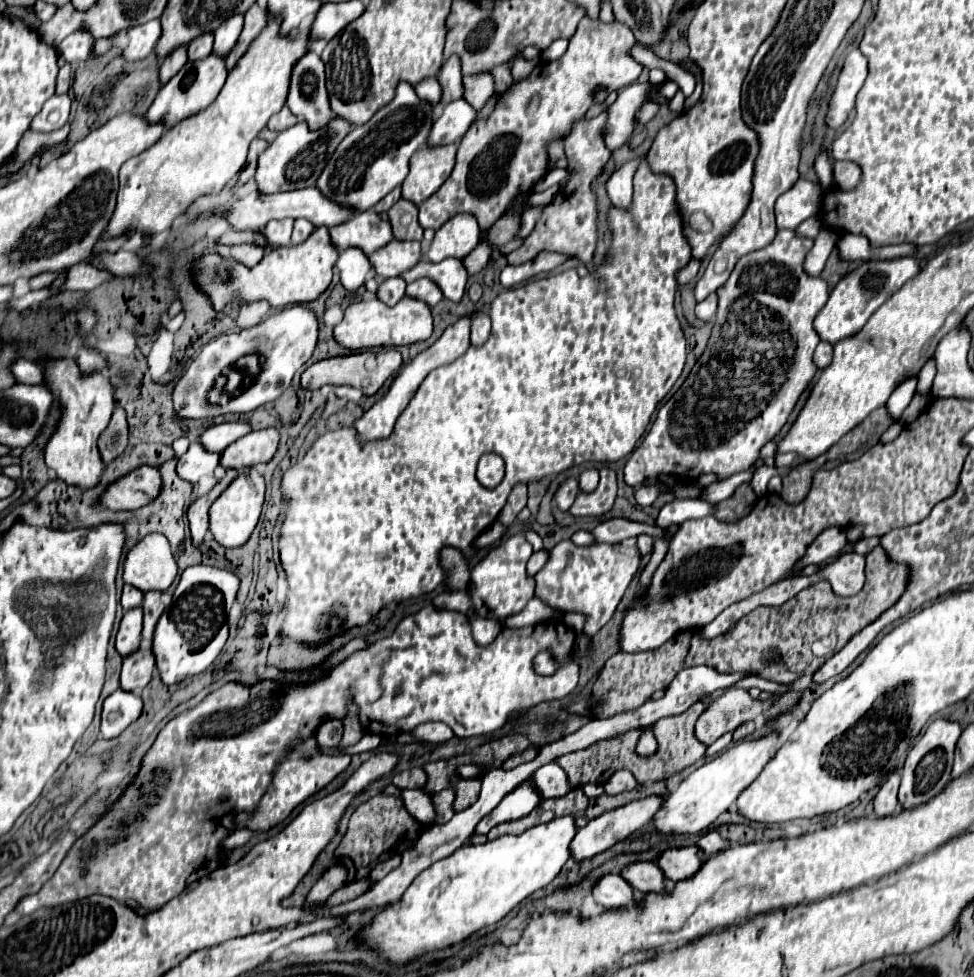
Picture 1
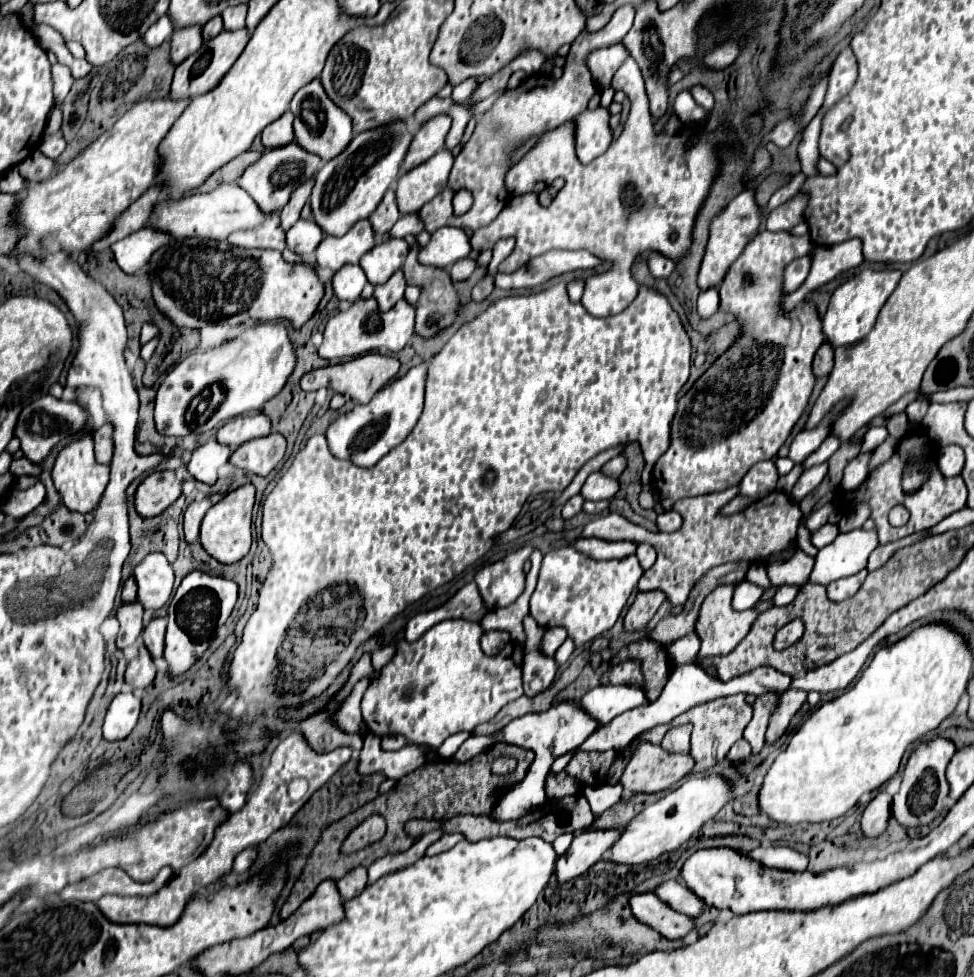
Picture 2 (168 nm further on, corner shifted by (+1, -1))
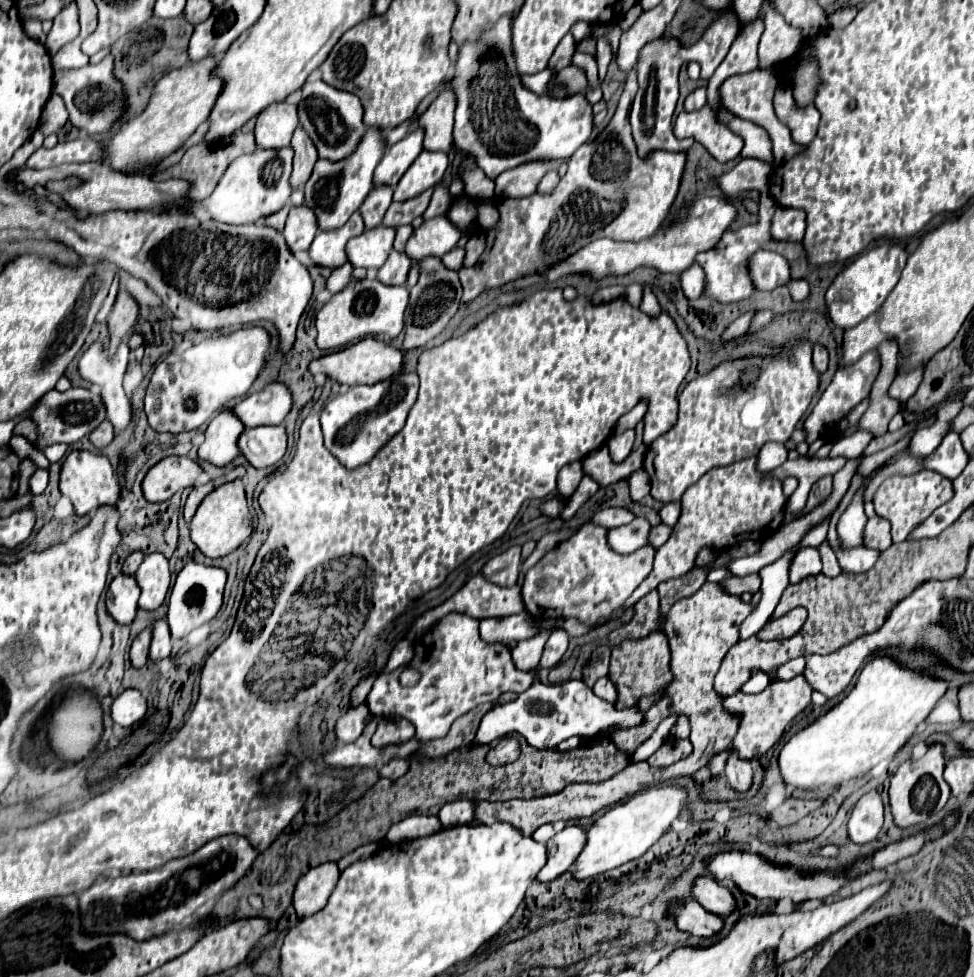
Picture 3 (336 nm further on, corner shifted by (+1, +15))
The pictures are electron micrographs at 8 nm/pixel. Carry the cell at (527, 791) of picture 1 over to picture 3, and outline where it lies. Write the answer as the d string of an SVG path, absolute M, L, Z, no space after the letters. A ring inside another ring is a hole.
M534 678L532 686L522 692L514 702L498 704L480 722L474 742L476 744L490 744L511 733L522 734L528 744L538 749L554 749L562 740L580 736L580 738L592 738L600 734L602 730L612 728L632 728L642 722L644 714L636 708L616 710L614 704L598 698L592 688L588 688L582 680L566 680L562 684L544 686L538 678Z

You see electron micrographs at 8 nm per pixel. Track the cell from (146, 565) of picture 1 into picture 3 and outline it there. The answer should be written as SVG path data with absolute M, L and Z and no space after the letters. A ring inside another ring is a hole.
M160 552L148 554L136 570L134 578L142 590L138 606L146 610L156 610L164 602L170 586L170 568L166 556Z

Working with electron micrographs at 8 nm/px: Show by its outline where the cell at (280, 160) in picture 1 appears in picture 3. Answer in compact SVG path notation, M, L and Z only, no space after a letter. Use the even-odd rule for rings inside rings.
M288 146L280 150L258 148L248 156L236 158L220 178L216 190L206 200L192 204L190 208L206 208L218 222L226 224L252 224L272 212L278 212L292 194L288 184L288 176L292 172L292 156L294 152Z

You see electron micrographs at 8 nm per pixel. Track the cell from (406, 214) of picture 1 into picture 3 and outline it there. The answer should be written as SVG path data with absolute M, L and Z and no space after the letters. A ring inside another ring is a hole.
M428 256L420 262L420 278L416 288L410 290L410 304L406 308L406 338L404 348L424 346L428 340L438 336L450 318L456 314L462 298L462 286L458 280L458 272L444 268L444 262L438 256Z

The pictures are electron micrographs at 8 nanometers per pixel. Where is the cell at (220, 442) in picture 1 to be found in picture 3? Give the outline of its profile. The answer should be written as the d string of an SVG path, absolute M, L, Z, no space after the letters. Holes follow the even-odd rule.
M274 382L268 384L262 392L250 394L244 400L240 400L232 408L232 412L246 428L274 426L284 420L284 416L290 412L290 406L292 406L292 396L288 388L280 382Z

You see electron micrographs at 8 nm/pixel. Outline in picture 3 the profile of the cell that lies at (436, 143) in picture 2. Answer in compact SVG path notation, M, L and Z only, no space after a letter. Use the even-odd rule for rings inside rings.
M416 126L404 140L396 142L394 146L388 148L384 158L380 160L376 172L374 172L374 182L378 184L390 184L396 186L402 174L408 170L408 166L416 160L416 156L424 150L424 128Z

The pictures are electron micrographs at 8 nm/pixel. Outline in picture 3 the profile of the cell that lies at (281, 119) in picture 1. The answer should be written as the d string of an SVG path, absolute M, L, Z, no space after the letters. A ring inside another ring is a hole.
M288 102L272 104L258 114L254 128L256 144L262 148L284 148L290 146L292 132L298 128L296 106Z

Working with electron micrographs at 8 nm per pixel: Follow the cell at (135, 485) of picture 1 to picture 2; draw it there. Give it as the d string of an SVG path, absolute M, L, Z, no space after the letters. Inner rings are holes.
M156 470L136 490L136 512L144 518L162 514L182 494L182 480L172 470Z

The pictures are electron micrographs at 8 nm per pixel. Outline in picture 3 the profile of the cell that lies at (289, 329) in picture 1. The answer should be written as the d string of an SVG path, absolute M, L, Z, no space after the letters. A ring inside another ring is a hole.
M260 326L236 330L232 334L218 334L200 344L188 348L180 356L166 356L158 362L150 386L146 390L144 410L148 422L156 432L180 434L184 430L196 430L210 420L230 400L242 398L252 382L266 366L266 354L270 350L270 334ZM194 398L194 410L186 408L186 400Z

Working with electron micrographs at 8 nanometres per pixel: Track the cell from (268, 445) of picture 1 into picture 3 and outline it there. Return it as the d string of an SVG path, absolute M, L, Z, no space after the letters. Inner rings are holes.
M256 426L246 428L238 440L240 452L254 468L266 468L276 464L286 452L284 426Z

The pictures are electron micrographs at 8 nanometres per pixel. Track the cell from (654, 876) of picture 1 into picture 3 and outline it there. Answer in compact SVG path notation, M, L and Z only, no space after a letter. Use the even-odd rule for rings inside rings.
M696 876L694 878L692 898L698 900L708 912L714 912L722 918L728 916L736 908L736 902L734 902L730 890L720 886L714 878L708 878L708 876Z

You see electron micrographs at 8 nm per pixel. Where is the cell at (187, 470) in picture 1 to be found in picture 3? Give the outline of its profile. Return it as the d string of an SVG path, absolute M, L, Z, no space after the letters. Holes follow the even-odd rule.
M230 410L220 412L206 428L206 440L198 448L198 458L214 466L226 466L238 454L236 440L242 430L244 424Z

